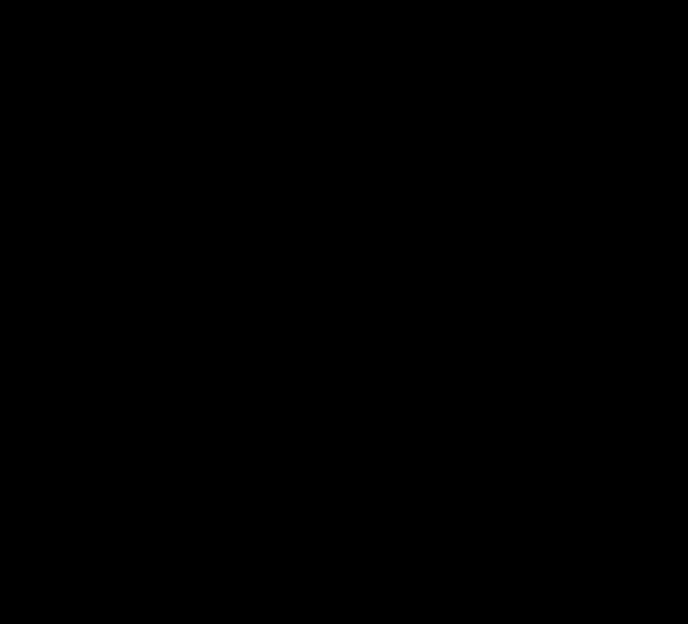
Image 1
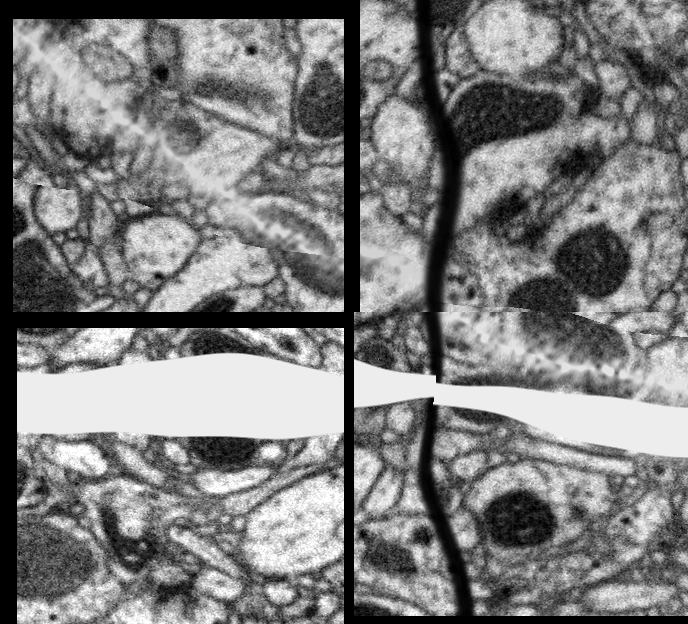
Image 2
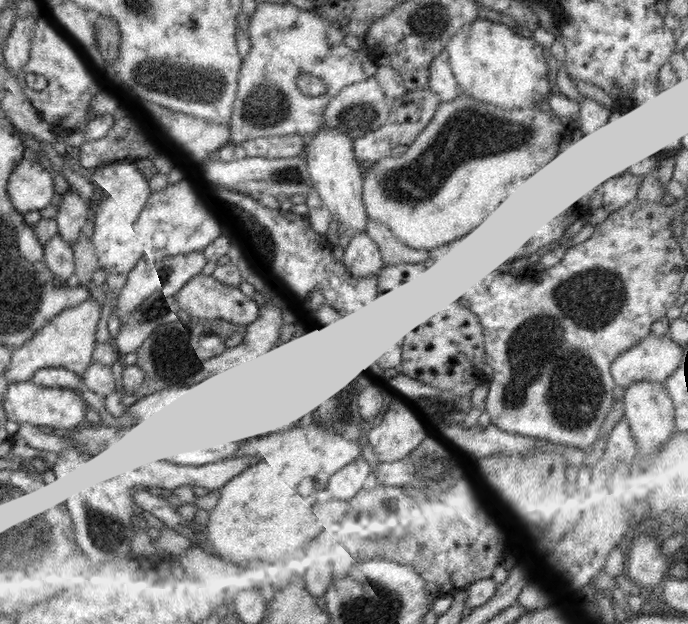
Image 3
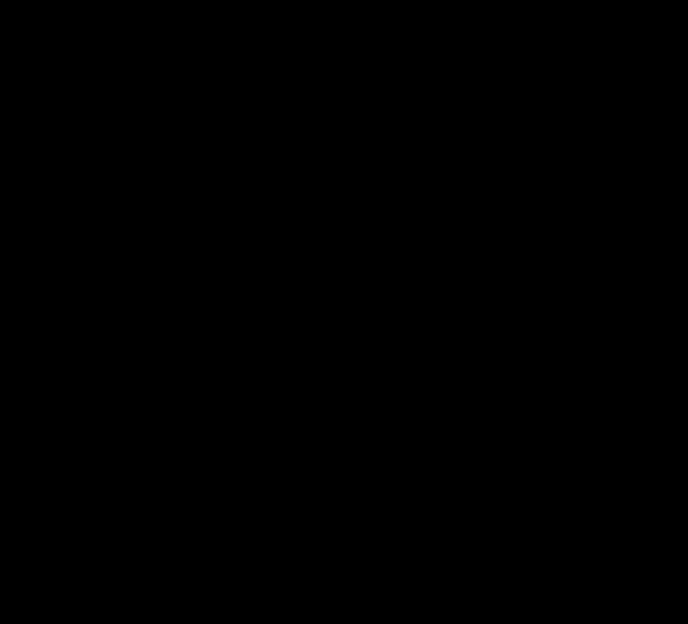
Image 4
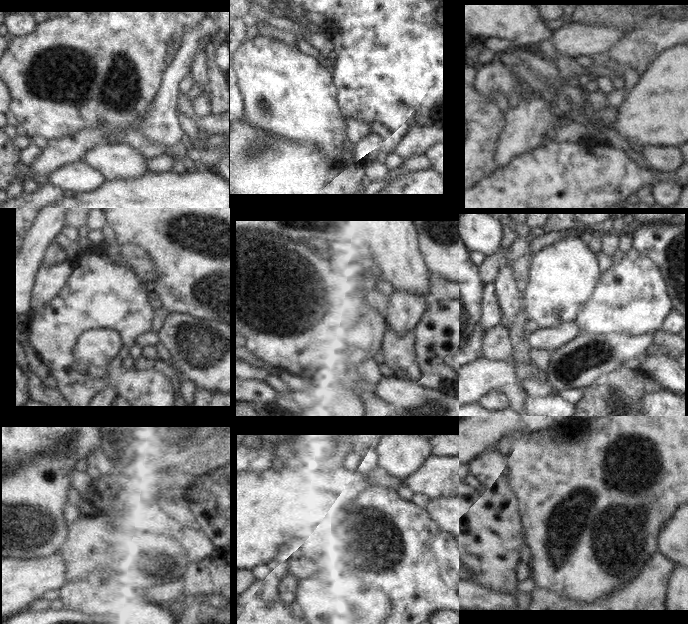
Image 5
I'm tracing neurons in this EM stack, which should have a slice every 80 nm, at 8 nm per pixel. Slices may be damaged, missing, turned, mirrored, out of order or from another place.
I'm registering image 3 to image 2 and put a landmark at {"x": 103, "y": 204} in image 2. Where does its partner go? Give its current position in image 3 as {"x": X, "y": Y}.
{"x": 70, "y": 180}

